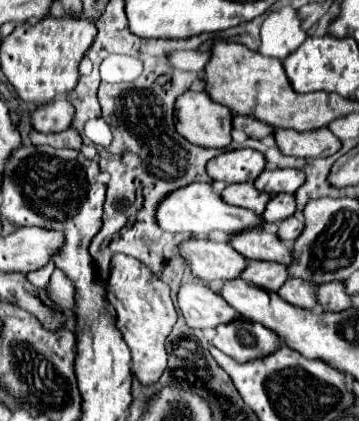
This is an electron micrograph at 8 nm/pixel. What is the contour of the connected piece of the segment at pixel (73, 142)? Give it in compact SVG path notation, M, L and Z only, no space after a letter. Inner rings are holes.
M68 128L64 132L56 132L56 134L42 134L38 130L32 130L30 140L32 140L34 146L48 144L48 146L54 146L54 148L74 148L74 150L82 148L82 138L74 128Z

